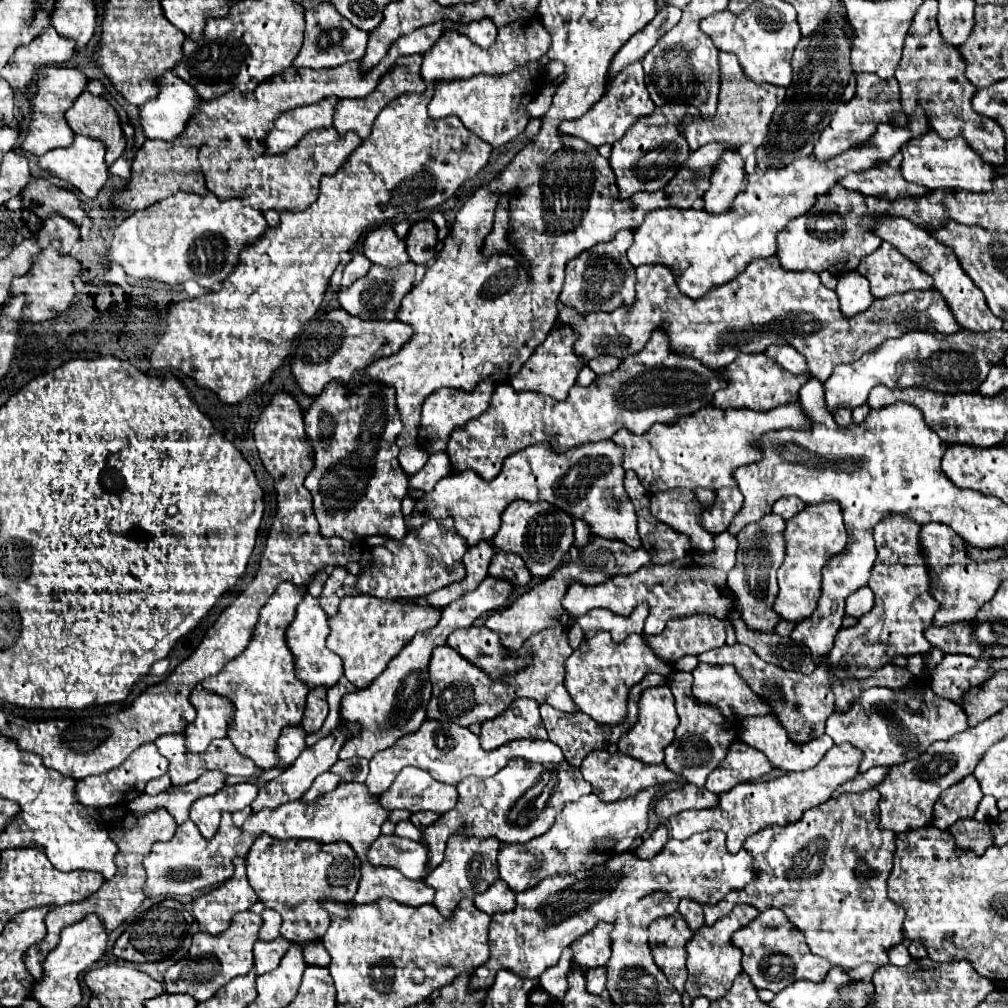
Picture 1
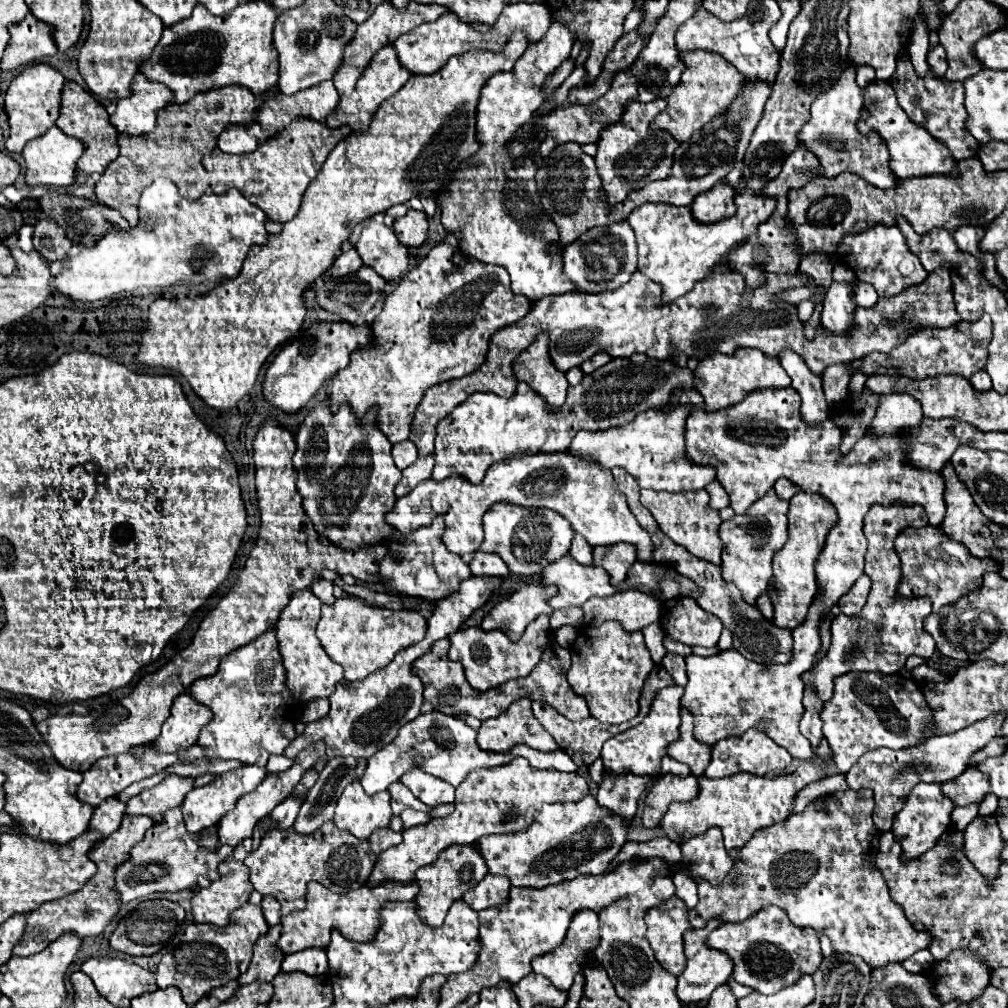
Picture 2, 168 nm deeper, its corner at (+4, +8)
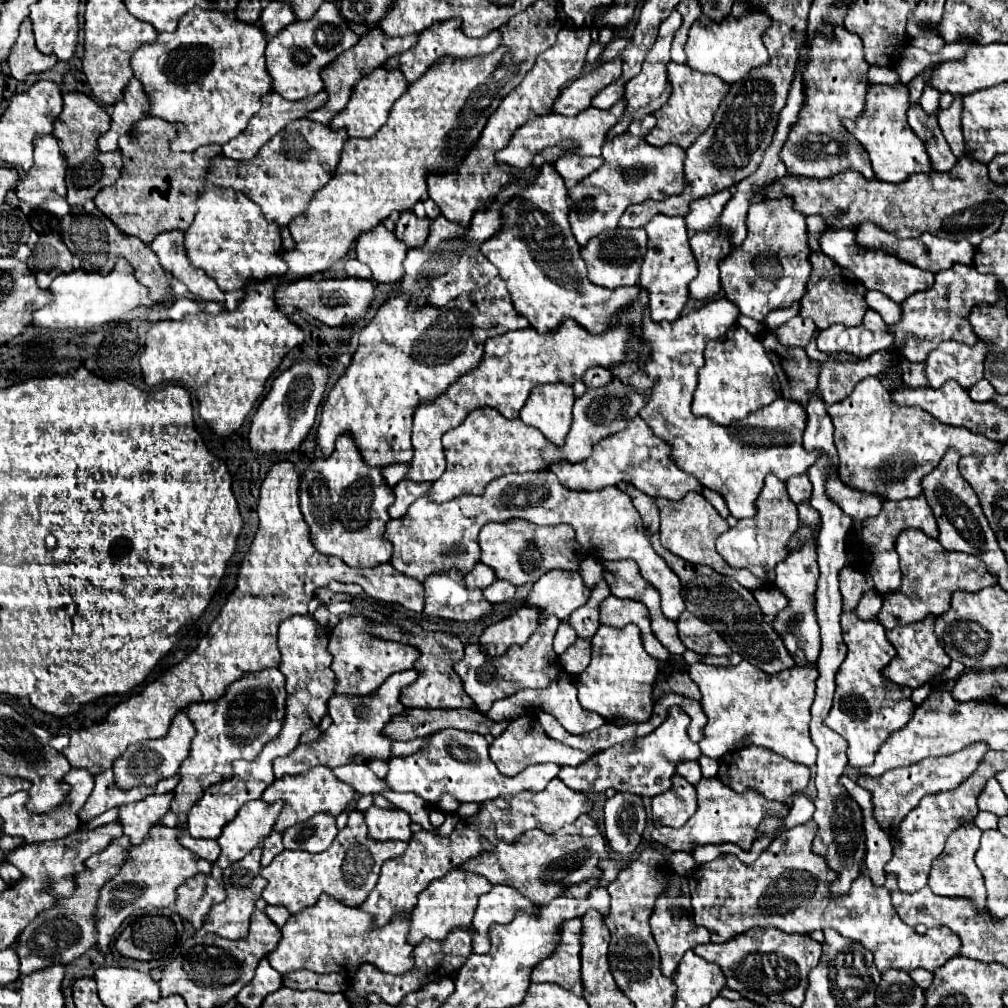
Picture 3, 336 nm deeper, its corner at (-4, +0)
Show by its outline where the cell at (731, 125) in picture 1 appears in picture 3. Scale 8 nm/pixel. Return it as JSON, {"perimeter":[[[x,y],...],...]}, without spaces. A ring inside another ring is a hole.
{"perimeter":[[[670,61],[668,73],[670,73],[670,83],[674,85],[674,93],[670,95],[670,101],[666,105],[662,105],[662,109],[658,109],[658,113],[654,113],[658,123],[646,135],[646,141],[654,147],[662,147],[666,143],[672,143],[682,149],[688,149],[696,141],[696,137],[708,129],[718,105],[722,103],[722,99],[730,91],[730,85],[724,83],[722,79],[718,79],[714,75],[702,75],[696,71],[688,71],[686,79],[680,85],[680,71],[682,71],[682,65]]]}

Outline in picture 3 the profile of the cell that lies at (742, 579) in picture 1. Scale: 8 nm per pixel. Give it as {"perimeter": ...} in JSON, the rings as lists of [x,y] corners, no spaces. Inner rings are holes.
{"perimeter":[[[770,475],[766,477],[762,493],[758,497],[758,515],[746,521],[738,521],[736,527],[720,535],[716,549],[732,569],[748,569],[758,579],[772,579],[776,565],[790,553],[788,543],[798,525],[798,511],[786,493],[786,483]]]}

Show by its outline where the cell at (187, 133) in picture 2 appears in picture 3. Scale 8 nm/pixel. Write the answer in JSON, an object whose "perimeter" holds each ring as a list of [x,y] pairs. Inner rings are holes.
{"perimeter":[[[148,123],[140,125],[140,131],[130,133],[126,137],[120,139],[120,151],[122,151],[122,159],[124,159],[124,167],[120,173],[120,179],[112,185],[102,189],[94,203],[96,207],[108,217],[112,219],[126,235],[134,235],[144,243],[150,243],[156,235],[160,235],[162,231],[172,231],[172,229],[188,229],[194,221],[196,215],[196,201],[198,201],[198,193],[204,191],[204,181],[208,181],[208,163],[222,153],[222,149],[218,145],[208,145],[202,147],[194,153],[170,153],[170,141],[176,135],[176,125],[170,123],[170,137],[164,137],[164,129],[162,129],[162,137],[156,137],[150,129]]]}

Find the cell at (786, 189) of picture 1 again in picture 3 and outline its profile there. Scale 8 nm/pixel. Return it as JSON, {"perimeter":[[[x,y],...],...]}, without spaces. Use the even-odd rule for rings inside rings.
{"perimeter":[[[654,215],[644,227],[648,233],[648,251],[642,261],[640,285],[650,291],[650,313],[654,321],[674,321],[680,317],[690,291],[690,281],[698,275],[698,261],[688,245],[688,229],[684,217]]]}

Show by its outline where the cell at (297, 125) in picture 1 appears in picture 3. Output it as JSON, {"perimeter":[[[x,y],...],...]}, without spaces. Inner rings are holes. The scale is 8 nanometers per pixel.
{"perimeter":[[[322,91],[322,93],[316,93],[314,97],[306,97],[306,101],[286,101],[278,93],[268,93],[266,99],[262,99],[262,109],[256,113],[254,119],[250,119],[248,127],[234,139],[234,141],[228,141],[222,149],[224,149],[224,155],[226,157],[232,157],[232,159],[252,159],[258,149],[268,143],[268,139],[272,139],[278,131],[282,131],[290,121],[294,119],[300,119],[300,117],[306,117],[308,113],[324,107],[328,101],[328,93]]]}

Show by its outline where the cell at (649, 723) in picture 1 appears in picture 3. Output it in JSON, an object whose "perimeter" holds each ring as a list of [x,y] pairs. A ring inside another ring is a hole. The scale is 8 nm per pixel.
{"perimeter":[[[674,705],[668,711],[666,721],[658,729],[634,741],[634,747],[638,751],[630,751],[630,745],[622,745],[622,747],[616,745],[612,749],[606,749],[606,753],[598,753],[598,757],[590,757],[576,767],[562,767],[558,777],[570,789],[582,793],[604,793],[606,789],[612,787],[616,791],[634,793],[640,797],[656,797],[658,793],[670,789],[672,775],[678,763],[692,761],[702,755],[700,747],[694,741],[690,741],[688,727],[690,727],[690,717],[678,705]]]}

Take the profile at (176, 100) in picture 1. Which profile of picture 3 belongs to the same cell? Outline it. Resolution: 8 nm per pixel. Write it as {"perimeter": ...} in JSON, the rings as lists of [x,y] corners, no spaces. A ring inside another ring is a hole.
{"perimeter":[[[130,79],[130,85],[126,87],[124,99],[118,101],[118,105],[108,107],[108,113],[112,117],[112,125],[108,133],[104,133],[98,139],[98,149],[102,151],[116,151],[118,139],[122,135],[128,135],[130,129],[148,117],[150,111],[150,97],[144,91],[142,83],[138,79]]]}

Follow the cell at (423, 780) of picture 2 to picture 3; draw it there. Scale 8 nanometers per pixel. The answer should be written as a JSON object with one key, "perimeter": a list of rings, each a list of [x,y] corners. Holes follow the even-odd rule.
{"perimeter":[[[442,793],[440,799],[438,799],[438,803],[434,807],[438,807],[444,813],[454,813],[460,807],[460,801],[456,801],[456,797],[452,797],[450,793]]]}

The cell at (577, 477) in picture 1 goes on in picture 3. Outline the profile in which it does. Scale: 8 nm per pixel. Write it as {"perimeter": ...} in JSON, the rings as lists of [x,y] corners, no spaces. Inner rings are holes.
{"perimeter":[[[552,471],[504,475],[486,487],[484,495],[460,495],[446,503],[434,503],[428,497],[418,497],[400,519],[390,519],[386,525],[386,539],[392,541],[394,553],[390,563],[420,583],[432,575],[456,567],[464,575],[480,561],[478,533],[490,521],[526,519],[536,525],[568,523],[576,531],[578,543],[594,557],[602,561],[632,559],[638,563],[642,577],[652,583],[662,597],[662,613],[676,621],[684,611],[684,599],[680,593],[678,575],[666,565],[666,561],[652,549],[646,539],[642,517],[634,509],[632,499],[618,487],[606,487],[598,491],[574,491],[564,487]]]}

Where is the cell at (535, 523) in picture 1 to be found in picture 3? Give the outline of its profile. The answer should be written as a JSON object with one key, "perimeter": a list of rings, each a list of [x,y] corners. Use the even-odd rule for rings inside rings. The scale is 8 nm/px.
{"perimeter":[[[514,519],[506,523],[486,523],[480,531],[480,547],[482,547],[482,563],[496,571],[498,579],[506,579],[512,585],[536,583],[544,573],[552,569],[562,571],[578,571],[578,565],[586,557],[586,549],[578,545],[574,537],[574,529],[570,525],[534,525],[530,521]]]}

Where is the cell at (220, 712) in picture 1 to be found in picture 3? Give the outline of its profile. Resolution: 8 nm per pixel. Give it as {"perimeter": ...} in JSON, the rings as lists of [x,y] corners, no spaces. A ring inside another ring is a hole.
{"perimeter":[[[178,711],[172,725],[170,725],[168,737],[156,739],[156,741],[134,743],[134,745],[130,745],[130,749],[126,749],[126,753],[114,763],[114,779],[122,787],[134,787],[134,785],[140,785],[140,783],[142,785],[154,785],[160,779],[166,779],[166,777],[174,775],[180,769],[182,761],[190,755],[190,745],[192,745],[194,735],[196,735],[194,723],[186,715],[186,711]]]}

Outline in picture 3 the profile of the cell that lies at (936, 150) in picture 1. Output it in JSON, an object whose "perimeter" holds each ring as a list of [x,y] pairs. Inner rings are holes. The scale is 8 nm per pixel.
{"perimeter":[[[870,85],[866,95],[866,109],[856,121],[846,121],[846,129],[866,147],[876,179],[888,183],[904,183],[914,173],[934,173],[932,161],[924,143],[916,137],[906,121],[910,91],[906,85]]]}

